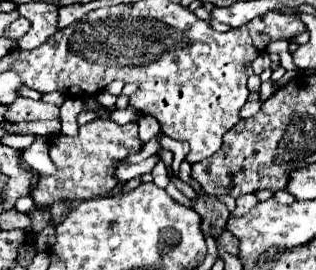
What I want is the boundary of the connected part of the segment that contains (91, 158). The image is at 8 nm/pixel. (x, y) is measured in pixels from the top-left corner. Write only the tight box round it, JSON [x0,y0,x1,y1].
[32,119,142,205]

